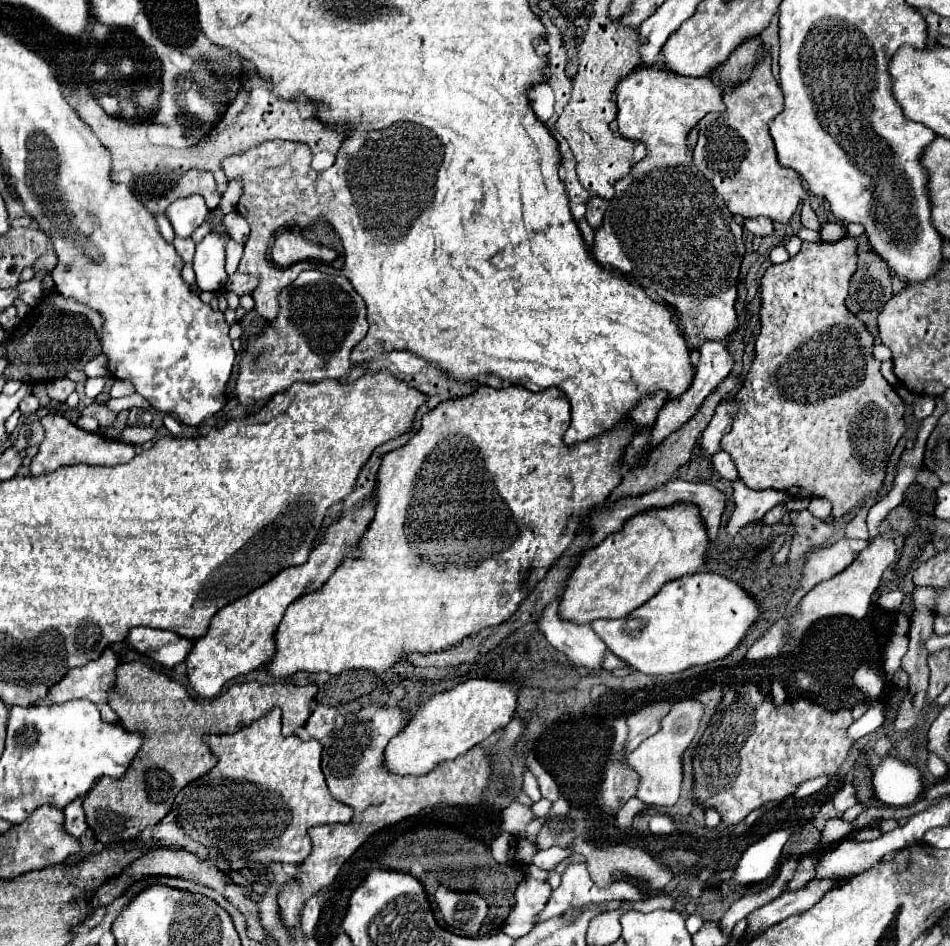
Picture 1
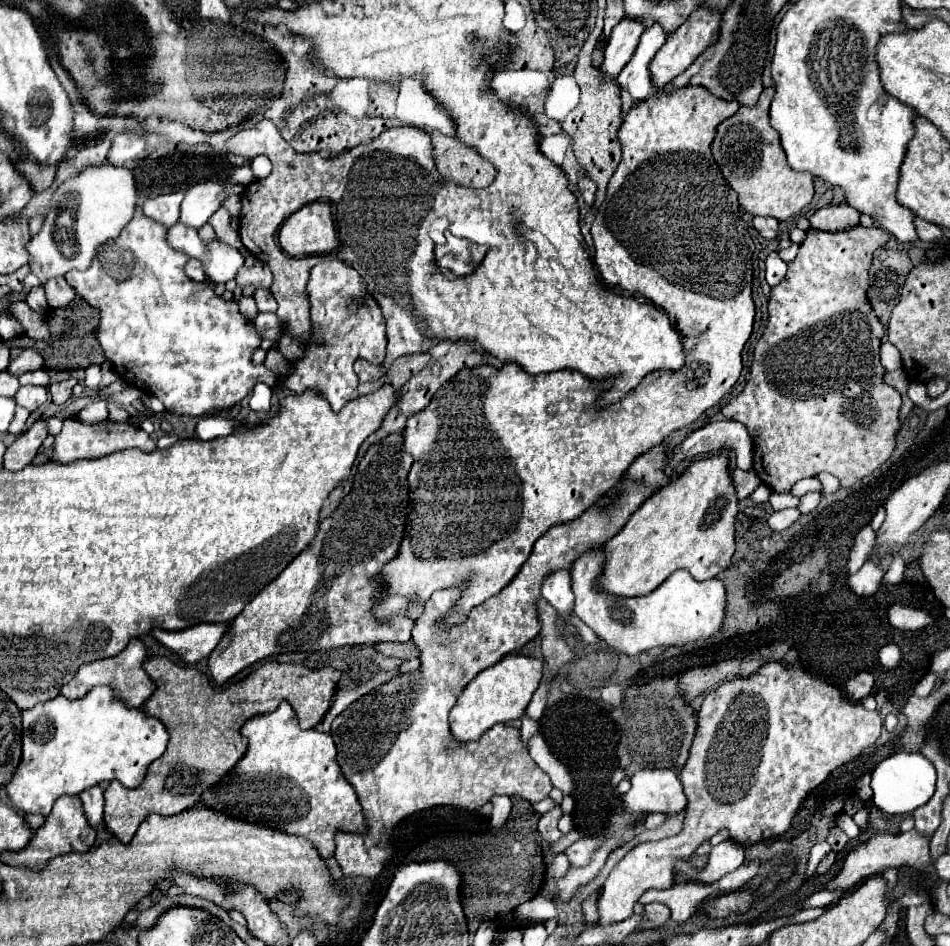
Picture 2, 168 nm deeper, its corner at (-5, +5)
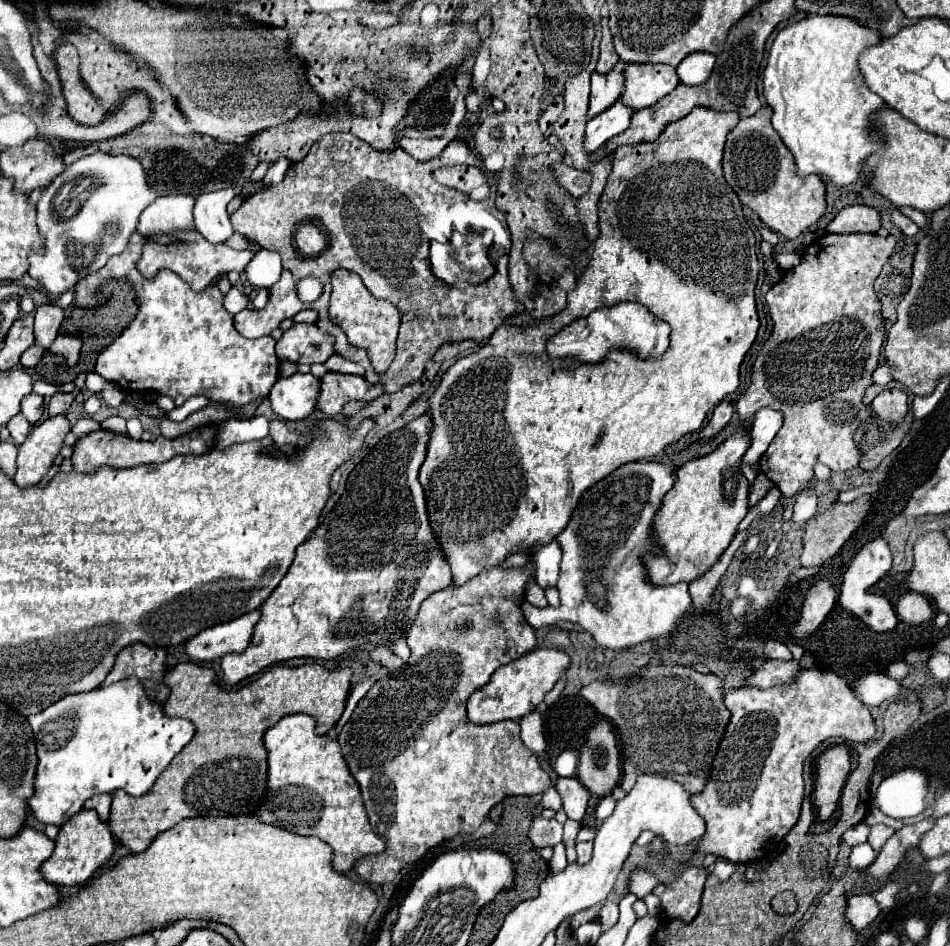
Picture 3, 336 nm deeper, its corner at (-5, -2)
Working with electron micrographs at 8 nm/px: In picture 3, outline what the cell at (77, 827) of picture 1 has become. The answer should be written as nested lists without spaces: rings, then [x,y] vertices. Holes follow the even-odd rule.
[[[94,795],[90,797],[84,807],[86,809],[94,809],[98,813],[98,819],[100,821],[108,821],[108,809],[110,809],[110,801],[112,801],[112,795]]]

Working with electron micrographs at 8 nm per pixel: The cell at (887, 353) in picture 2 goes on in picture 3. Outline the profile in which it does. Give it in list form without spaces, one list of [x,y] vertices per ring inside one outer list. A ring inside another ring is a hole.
[[[882,361],[878,365],[878,369],[874,371],[874,383],[878,385],[886,385],[892,381],[892,365],[888,361]]]

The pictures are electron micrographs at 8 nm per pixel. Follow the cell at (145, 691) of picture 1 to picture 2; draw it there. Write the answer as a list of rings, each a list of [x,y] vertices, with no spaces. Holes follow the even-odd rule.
[[[154,656],[144,662],[144,670],[156,682],[156,692],[146,700],[144,712],[166,724],[170,732],[170,744],[166,754],[156,760],[140,788],[124,788],[120,782],[110,782],[104,792],[106,810],[104,822],[110,832],[124,844],[128,844],[138,826],[152,814],[174,816],[192,808],[200,796],[214,788],[226,772],[234,768],[246,754],[248,740],[240,736],[242,724],[258,714],[270,714],[286,700],[298,714],[302,728],[314,728],[330,710],[336,682],[342,672],[330,666],[308,668],[304,664],[280,664],[266,662],[256,668],[242,682],[228,690],[210,686],[204,672],[196,668],[182,668],[166,656]]]

